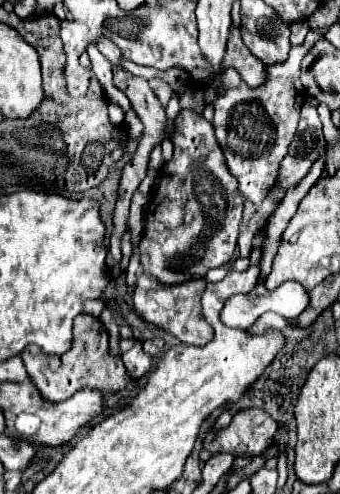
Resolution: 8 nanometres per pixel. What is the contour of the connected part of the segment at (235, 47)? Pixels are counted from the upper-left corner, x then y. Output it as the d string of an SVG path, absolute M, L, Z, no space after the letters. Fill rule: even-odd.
M232 29L224 61L226 61L224 67L234 67L250 87L262 85L264 75L266 75L264 73L264 65L262 65L262 61L258 61L258 57L254 57L246 49L246 45L240 39L240 31L238 29Z

